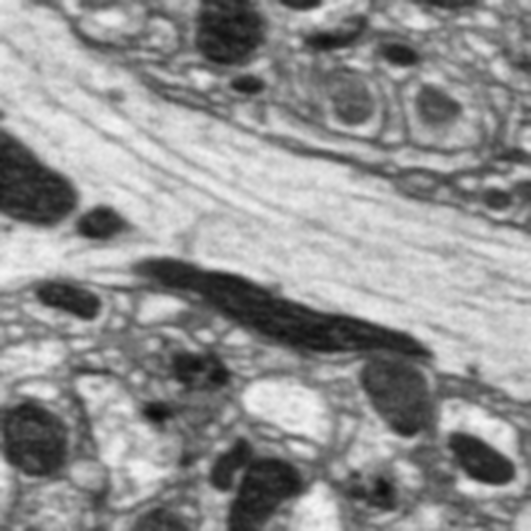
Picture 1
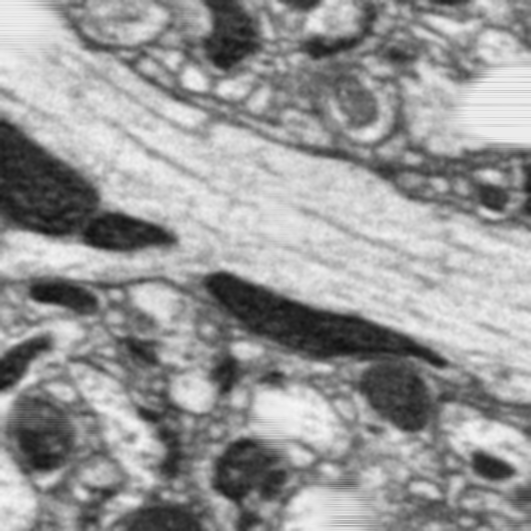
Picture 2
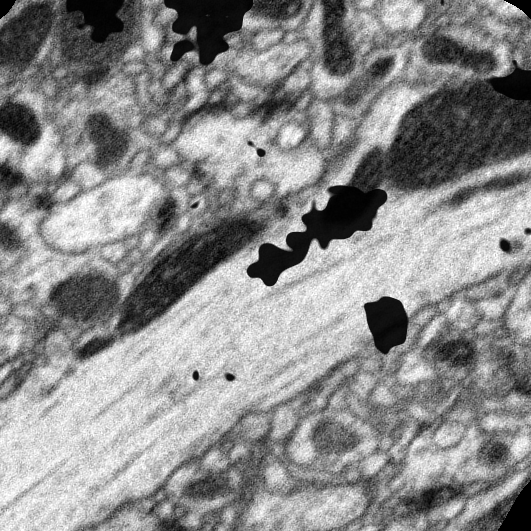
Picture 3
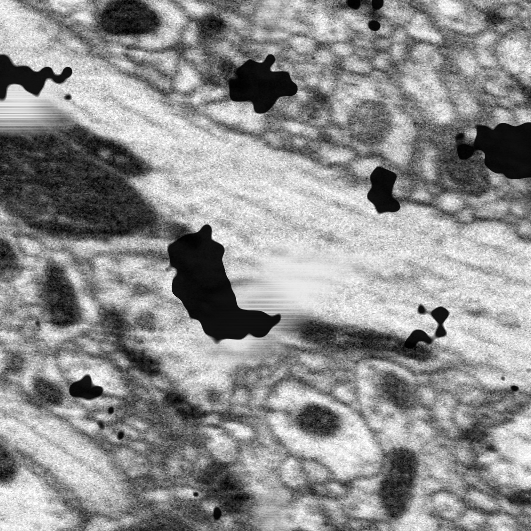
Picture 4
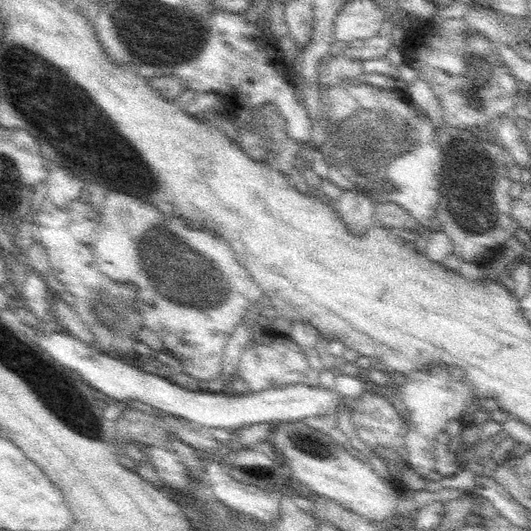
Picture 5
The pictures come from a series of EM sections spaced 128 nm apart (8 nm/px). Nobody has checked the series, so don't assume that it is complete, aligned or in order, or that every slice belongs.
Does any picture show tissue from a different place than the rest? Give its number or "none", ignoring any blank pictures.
none

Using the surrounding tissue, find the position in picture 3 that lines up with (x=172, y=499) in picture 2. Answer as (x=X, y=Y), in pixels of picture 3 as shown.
(x=131, y=53)

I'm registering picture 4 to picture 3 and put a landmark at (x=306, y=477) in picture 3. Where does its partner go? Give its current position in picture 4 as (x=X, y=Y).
(x=414, y=109)

